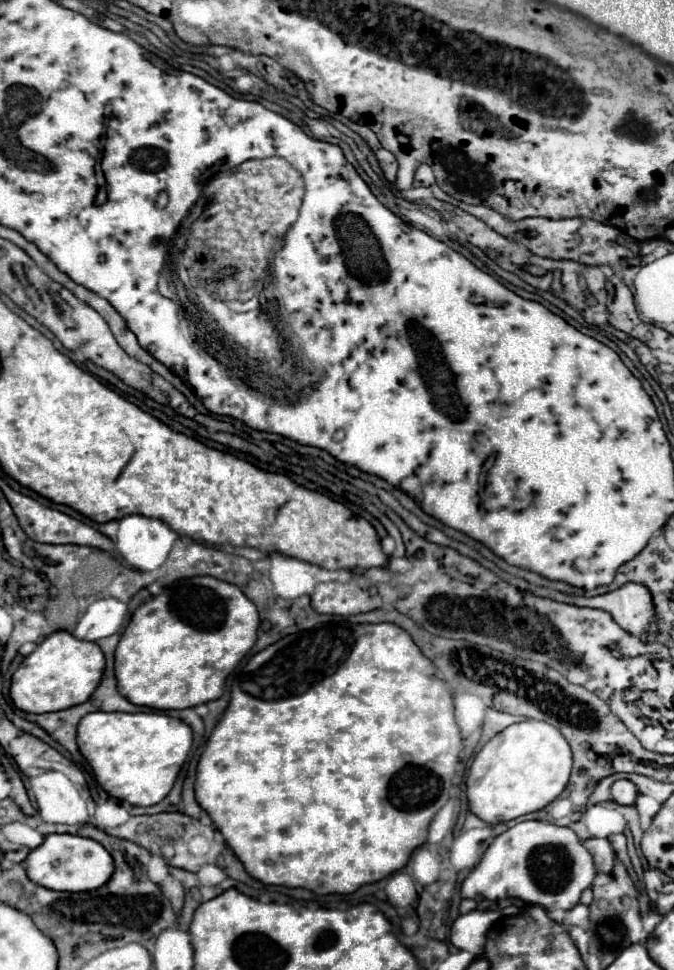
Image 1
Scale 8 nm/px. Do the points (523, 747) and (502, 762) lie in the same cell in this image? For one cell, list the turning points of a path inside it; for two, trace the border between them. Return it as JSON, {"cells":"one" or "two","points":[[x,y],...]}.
{"cells":"one","points":[[512,758]]}

